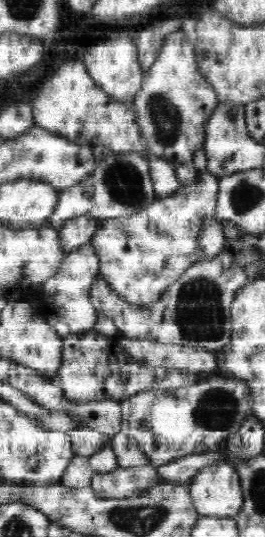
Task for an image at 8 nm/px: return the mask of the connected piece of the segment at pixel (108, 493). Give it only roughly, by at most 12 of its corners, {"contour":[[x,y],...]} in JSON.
{"contour":[[149,464],[95,474],[101,499],[129,498],[165,483]]}

